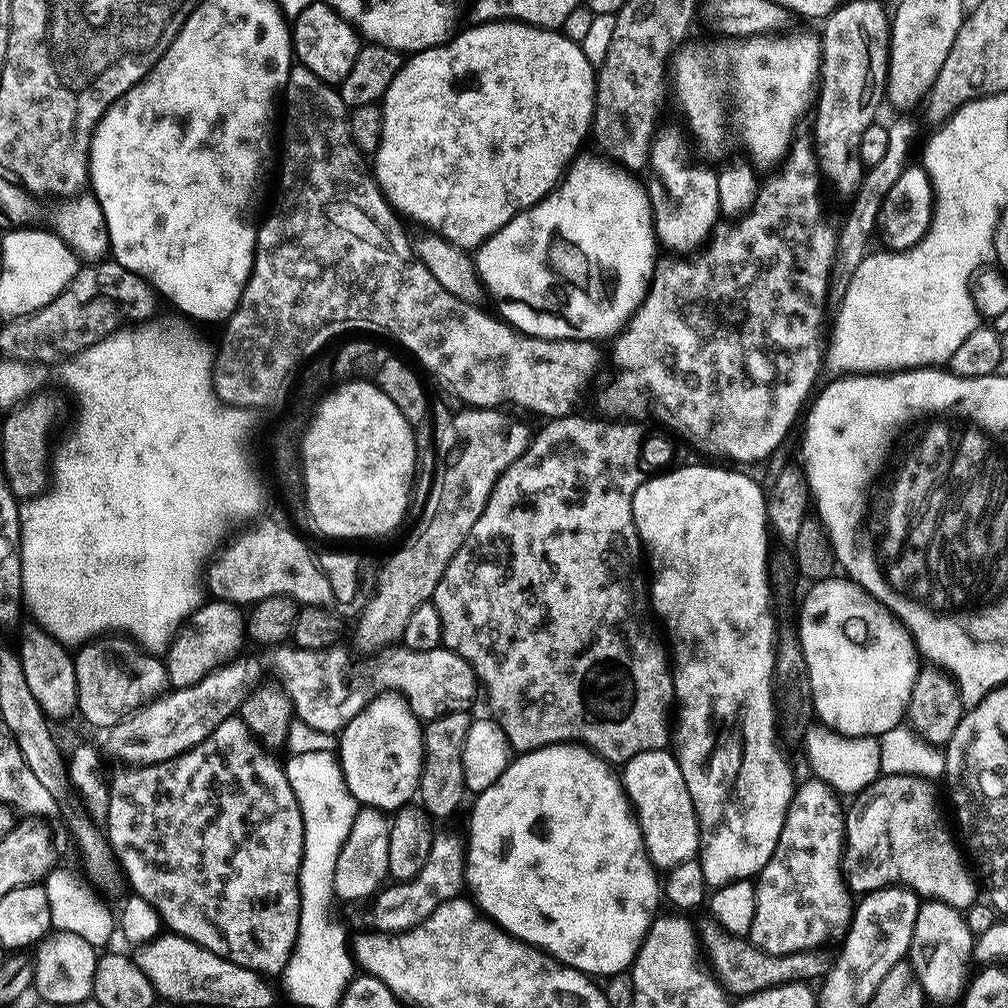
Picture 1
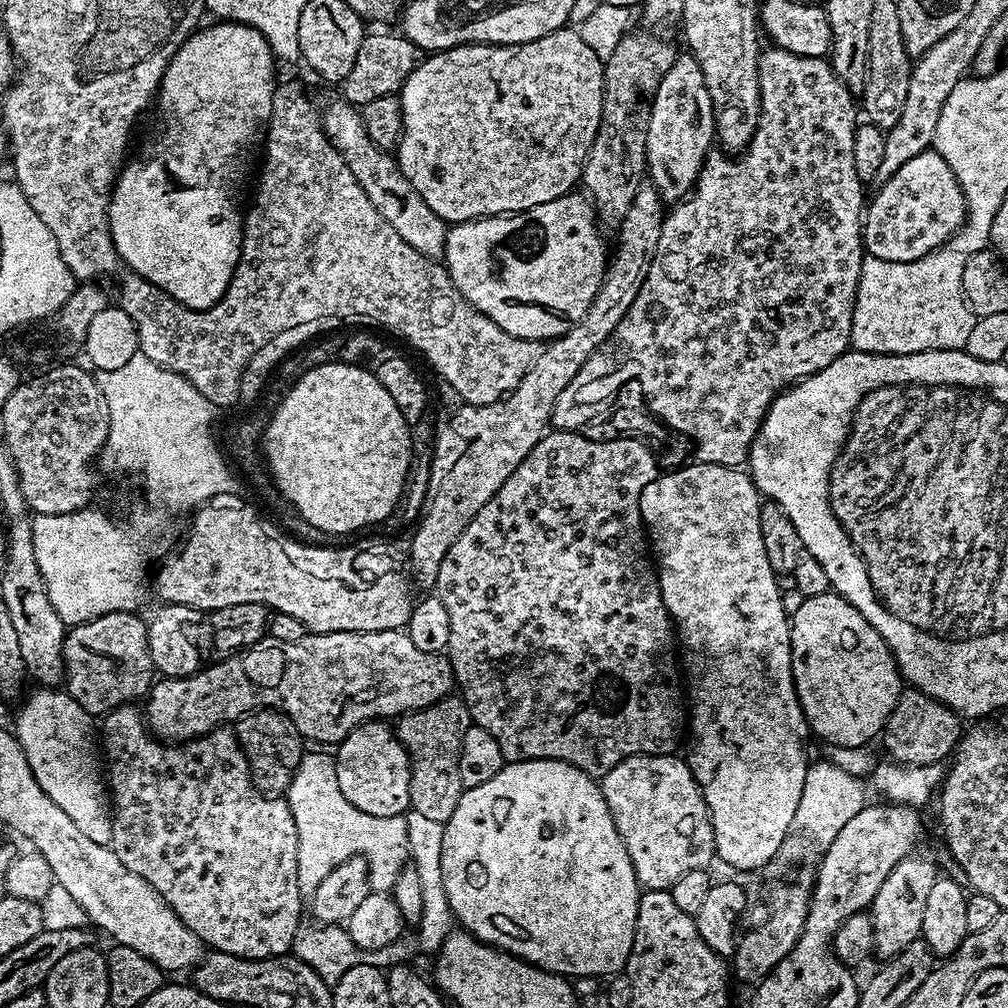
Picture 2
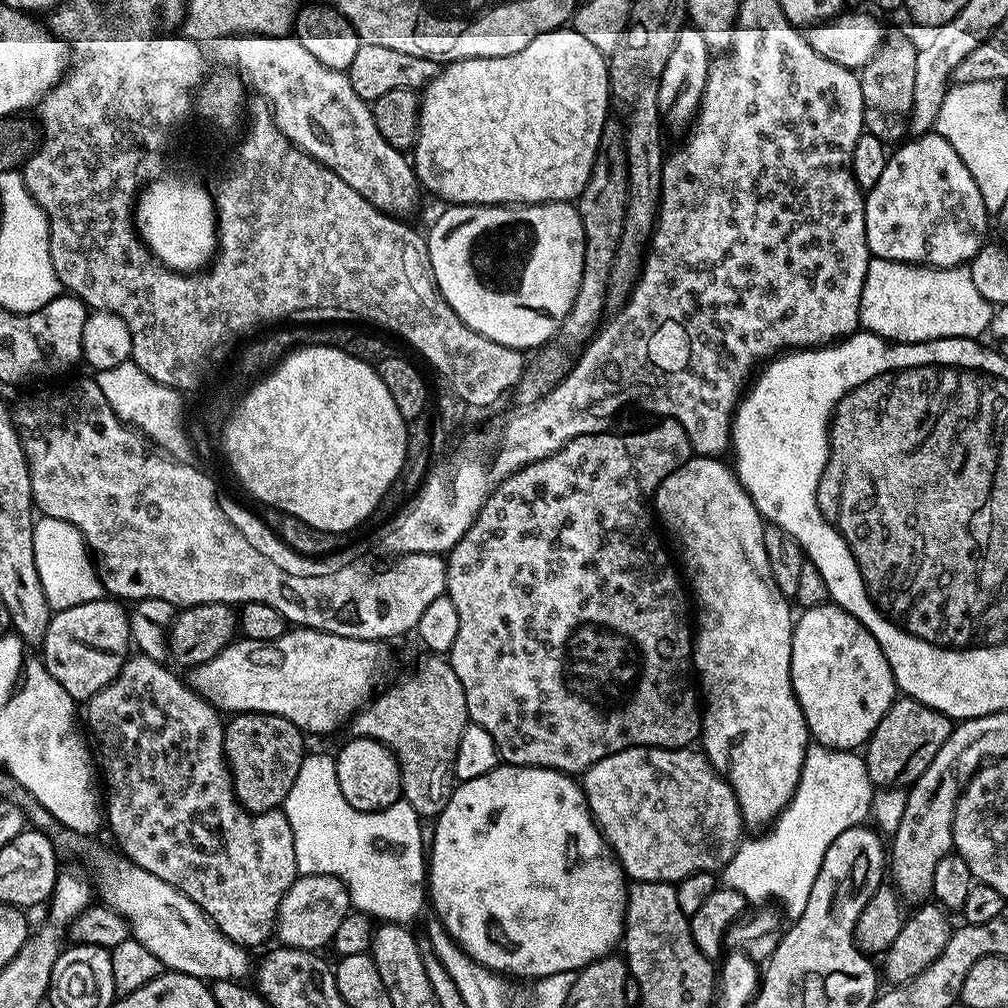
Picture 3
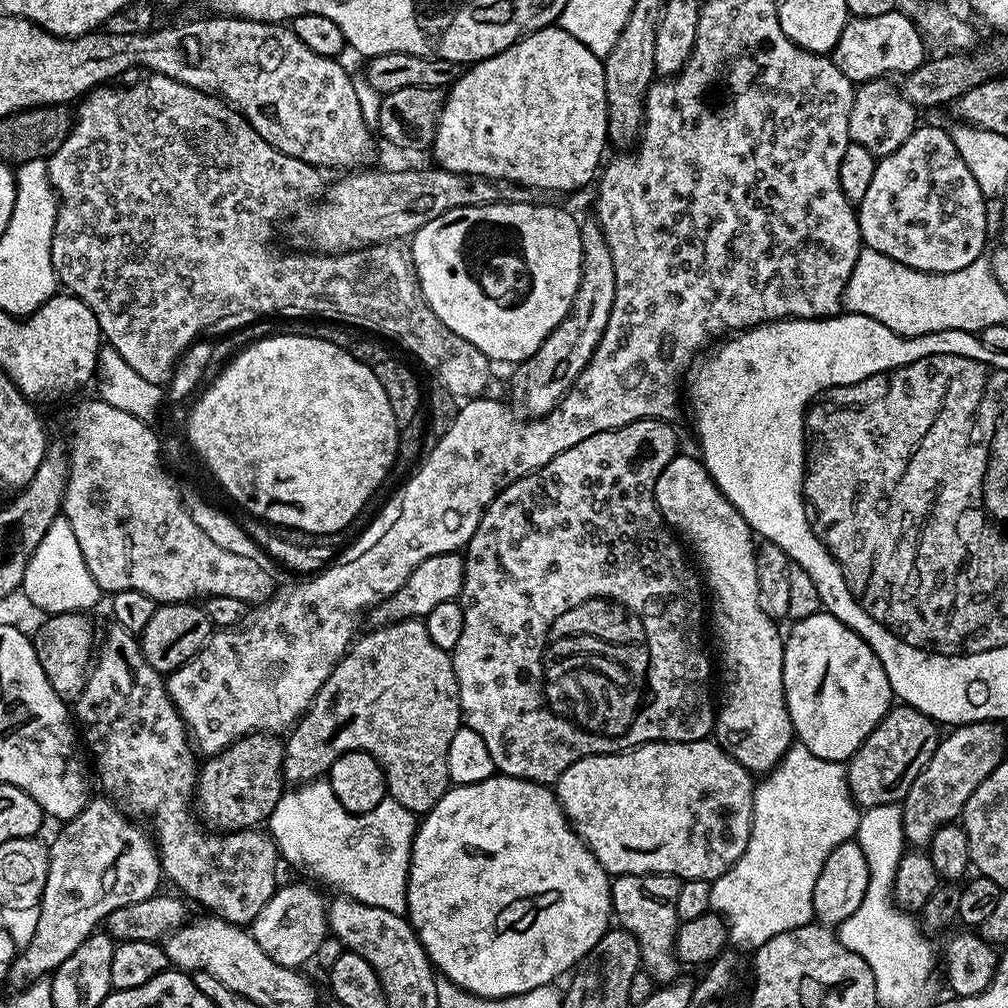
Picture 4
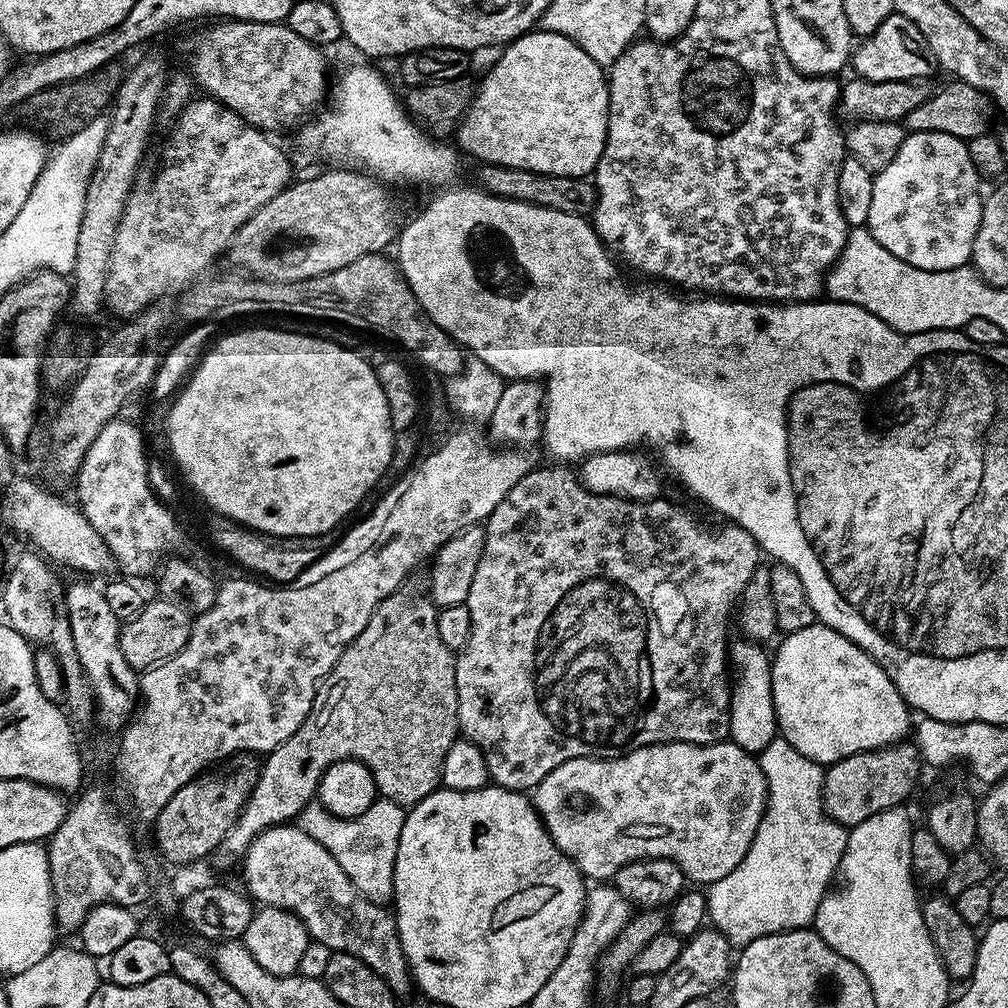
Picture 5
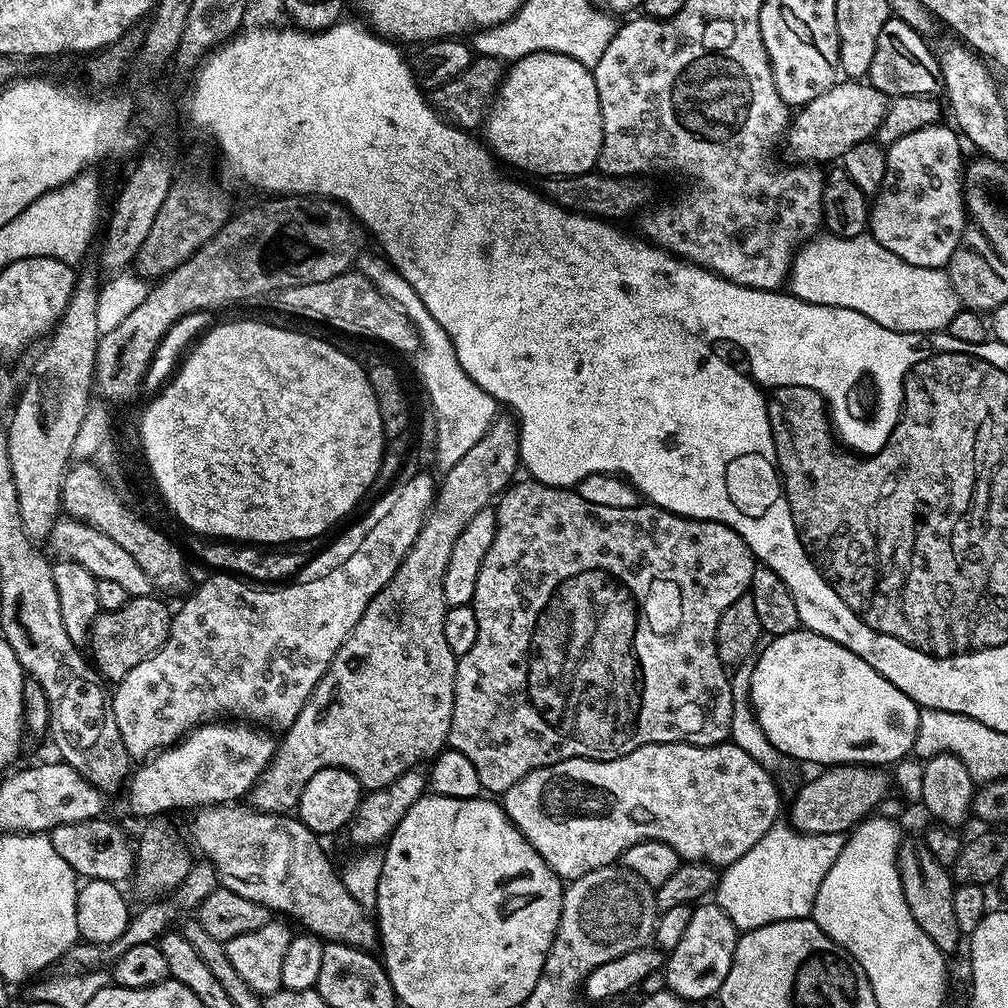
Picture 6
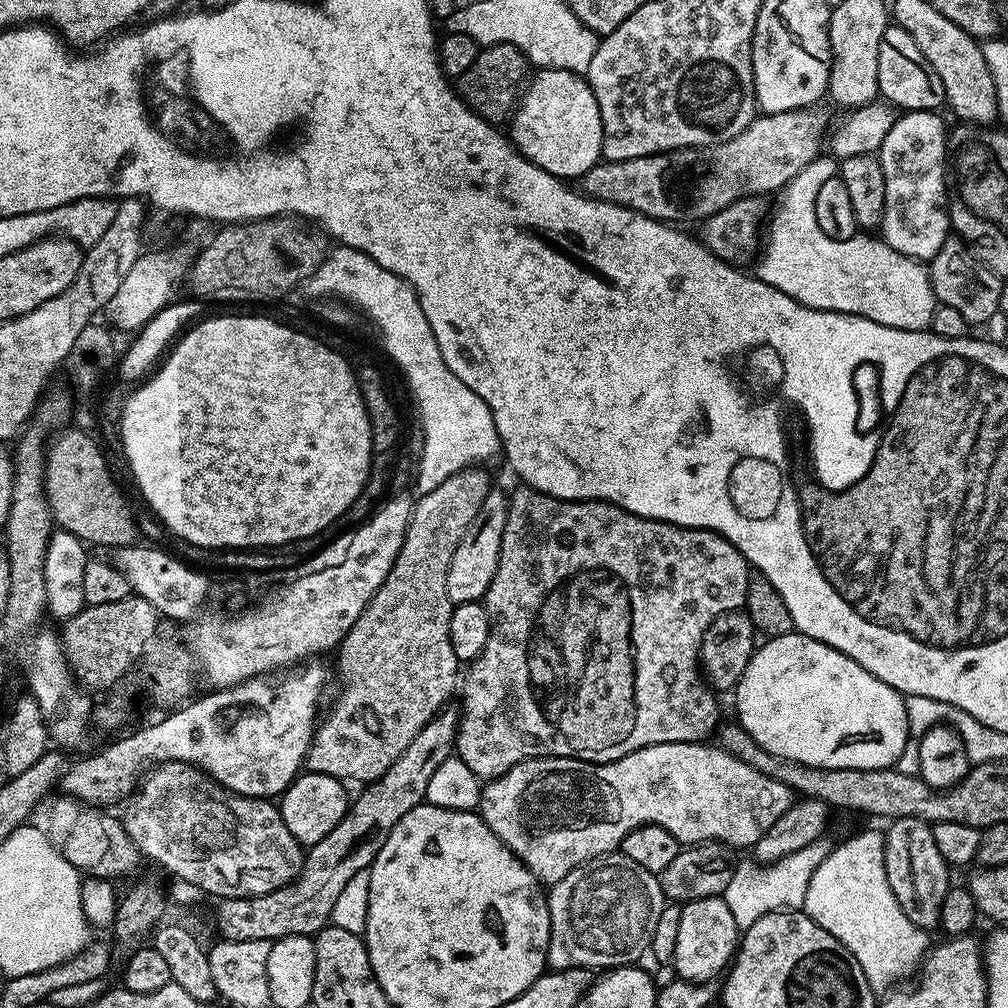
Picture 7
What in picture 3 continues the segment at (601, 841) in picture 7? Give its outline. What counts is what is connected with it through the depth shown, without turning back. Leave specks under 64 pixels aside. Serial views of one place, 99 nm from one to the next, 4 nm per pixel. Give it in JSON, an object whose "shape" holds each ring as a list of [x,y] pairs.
{"shape":[[[691,747],[627,748],[621,752],[610,754],[606,758],[602,758],[594,766],[590,766],[588,771],[583,773],[582,787],[588,808],[592,812],[592,819],[600,827],[600,831],[604,833],[604,838],[607,840],[609,848],[616,853],[616,858],[620,861],[620,866],[624,870],[625,877],[631,878],[633,881],[649,880],[650,882],[670,884],[686,878],[695,872],[719,873],[724,865],[728,863],[737,846],[742,843],[740,831],[745,831],[746,825],[740,816],[740,807],[736,801],[734,790],[728,785],[728,781],[712,767],[712,764],[709,762],[707,756],[704,755],[703,751],[693,750]]]}

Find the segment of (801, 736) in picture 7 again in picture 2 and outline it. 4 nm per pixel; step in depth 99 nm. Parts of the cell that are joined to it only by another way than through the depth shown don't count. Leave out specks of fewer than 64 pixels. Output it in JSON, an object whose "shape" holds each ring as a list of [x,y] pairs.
{"shape":[[[829,590],[818,594],[817,596],[809,596],[801,599],[800,605],[793,611],[790,616],[790,627],[792,629],[792,659],[794,661],[794,679],[796,682],[796,696],[800,699],[800,705],[804,708],[804,719],[808,721],[809,729],[814,733],[817,732],[824,740],[829,740],[829,745],[838,748],[861,748],[865,747],[867,740],[872,740],[881,735],[882,729],[887,725],[888,715],[892,713],[892,707],[896,705],[896,697],[902,691],[902,673],[897,665],[896,657],[892,655],[888,649],[888,643],[885,642],[878,634],[878,630],[874,630],[874,626],[870,626],[868,619],[864,617],[859,610],[854,607],[843,595],[835,596],[835,591]]]}

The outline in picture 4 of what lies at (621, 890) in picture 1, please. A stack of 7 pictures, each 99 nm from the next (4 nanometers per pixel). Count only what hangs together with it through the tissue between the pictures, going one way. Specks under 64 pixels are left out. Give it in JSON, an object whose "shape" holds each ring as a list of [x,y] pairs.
{"shape":[[[497,774],[477,784],[449,787],[447,794],[430,811],[423,813],[412,843],[406,919],[416,931],[416,937],[426,950],[428,959],[432,961],[433,969],[441,977],[472,995],[484,999],[504,999],[559,981],[563,972],[571,973],[580,961],[590,954],[590,950],[598,946],[614,920],[612,885],[608,872],[594,858],[594,854],[584,845],[584,839],[572,829],[564,817],[562,806],[556,800],[556,793],[549,785]]]}

